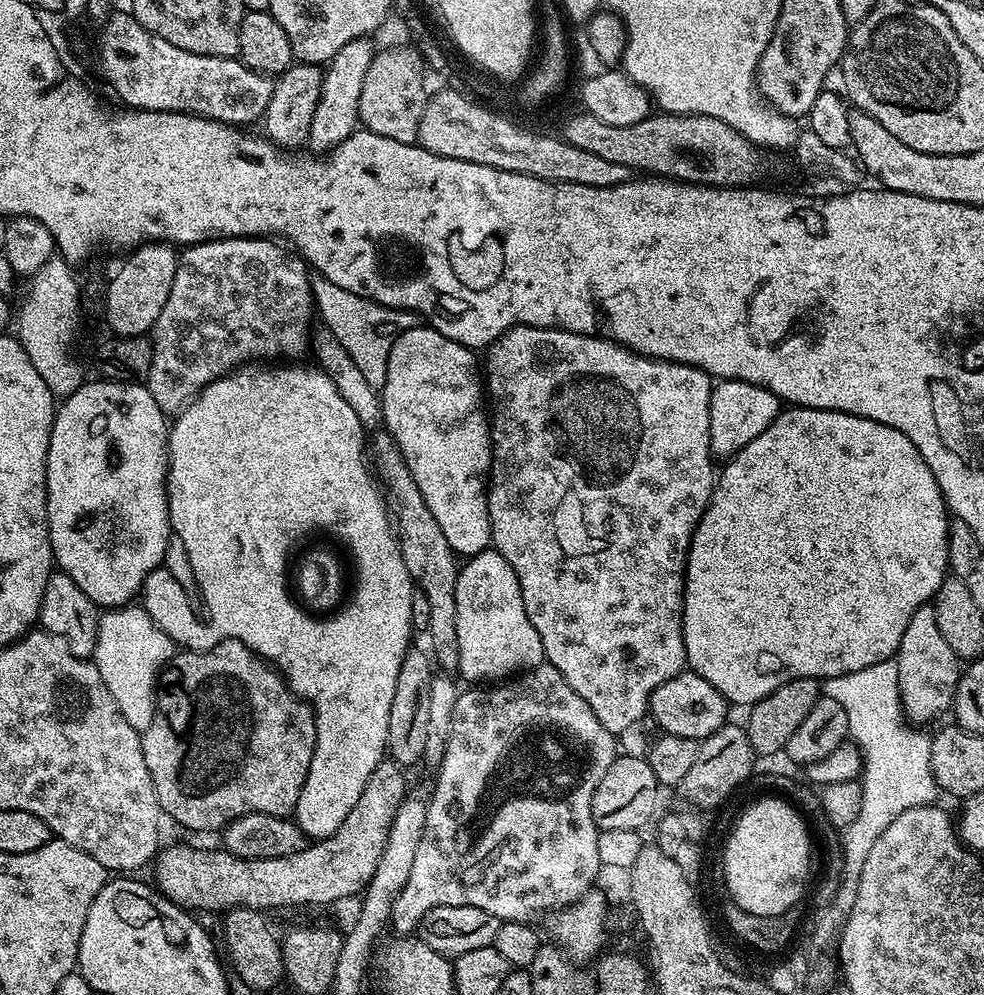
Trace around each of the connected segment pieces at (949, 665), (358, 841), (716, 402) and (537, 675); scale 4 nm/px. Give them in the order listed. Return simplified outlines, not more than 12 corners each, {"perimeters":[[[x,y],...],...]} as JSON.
{"perimeters":[[[931,603],[894,659],[900,705],[924,726],[951,709],[962,664]],[[380,761],[326,842],[243,860],[176,844],[159,891],[188,910],[332,904],[378,870],[405,769]],[[721,380],[710,398],[713,457],[731,458],[782,402],[761,384]],[[553,664],[461,691],[390,928],[602,872],[617,737]]]}

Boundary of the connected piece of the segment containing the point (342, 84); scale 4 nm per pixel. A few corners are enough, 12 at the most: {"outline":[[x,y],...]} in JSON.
{"outline":[[346,42],[328,61],[309,145],[331,150],[360,119],[362,81],[378,51]]}

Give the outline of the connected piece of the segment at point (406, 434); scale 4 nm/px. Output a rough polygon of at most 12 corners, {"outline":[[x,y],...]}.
{"outline":[[395,340],[382,424],[461,557],[492,542],[476,356]]}

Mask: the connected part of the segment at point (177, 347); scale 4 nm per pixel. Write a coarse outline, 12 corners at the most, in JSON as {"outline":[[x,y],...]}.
{"outline":[[268,238],[189,244],[150,331],[166,414],[310,348],[310,268]]}

